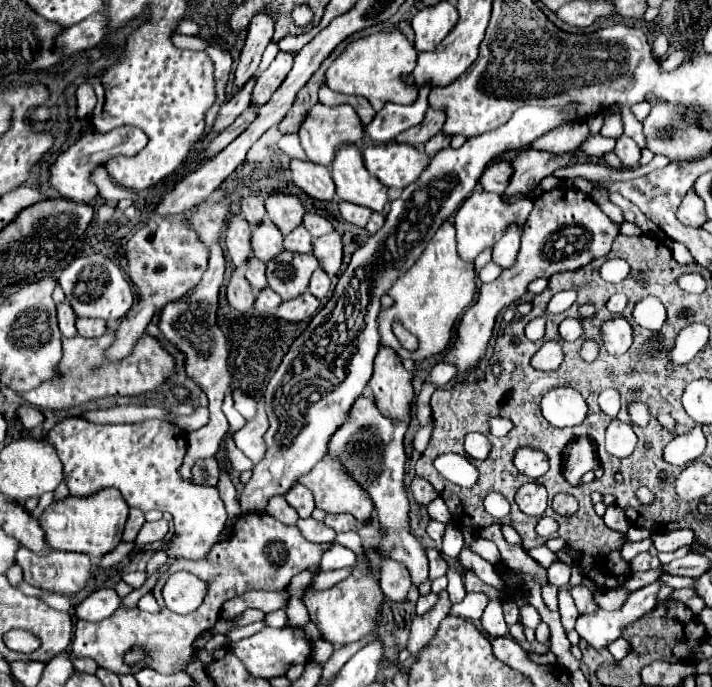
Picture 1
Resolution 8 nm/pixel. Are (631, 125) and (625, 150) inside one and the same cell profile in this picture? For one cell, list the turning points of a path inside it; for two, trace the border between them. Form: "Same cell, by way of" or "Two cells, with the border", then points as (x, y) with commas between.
Two cells, with the border (624, 134), (626, 134), (626, 136), (629, 136), (630, 138), (633, 138), (639, 144), (639, 147), (641, 149)

